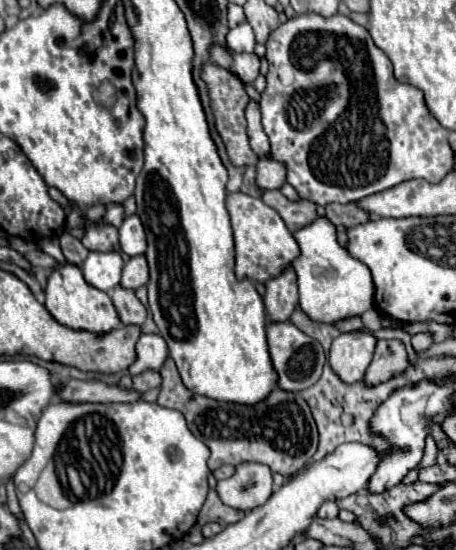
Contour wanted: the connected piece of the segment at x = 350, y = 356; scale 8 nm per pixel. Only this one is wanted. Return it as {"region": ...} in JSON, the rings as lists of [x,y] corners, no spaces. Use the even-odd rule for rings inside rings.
{"region":[[[361,332],[341,334],[339,338],[335,338],[329,350],[329,364],[333,372],[345,384],[359,382],[367,366],[371,364],[375,342],[377,340],[373,336]]]}

